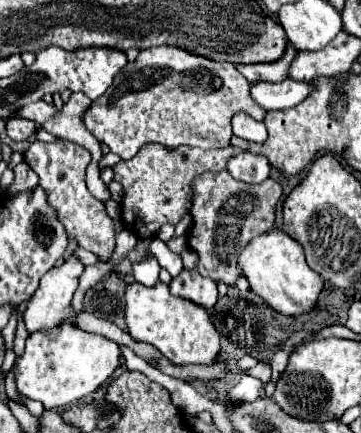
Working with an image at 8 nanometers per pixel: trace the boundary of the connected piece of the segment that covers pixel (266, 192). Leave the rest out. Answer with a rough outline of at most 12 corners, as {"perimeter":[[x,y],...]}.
{"perimeter":[[223,169],[195,177],[193,269],[235,287],[237,257],[273,229],[283,189]]}

